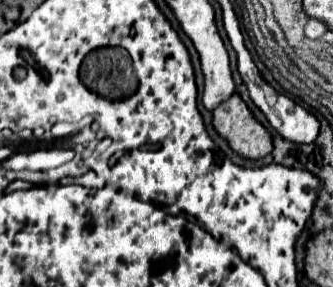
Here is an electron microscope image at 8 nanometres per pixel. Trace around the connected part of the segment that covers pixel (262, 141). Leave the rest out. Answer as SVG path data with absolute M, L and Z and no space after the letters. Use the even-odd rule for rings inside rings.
M237 93L213 111L213 127L245 159L263 159L273 149L271 135L251 115Z

